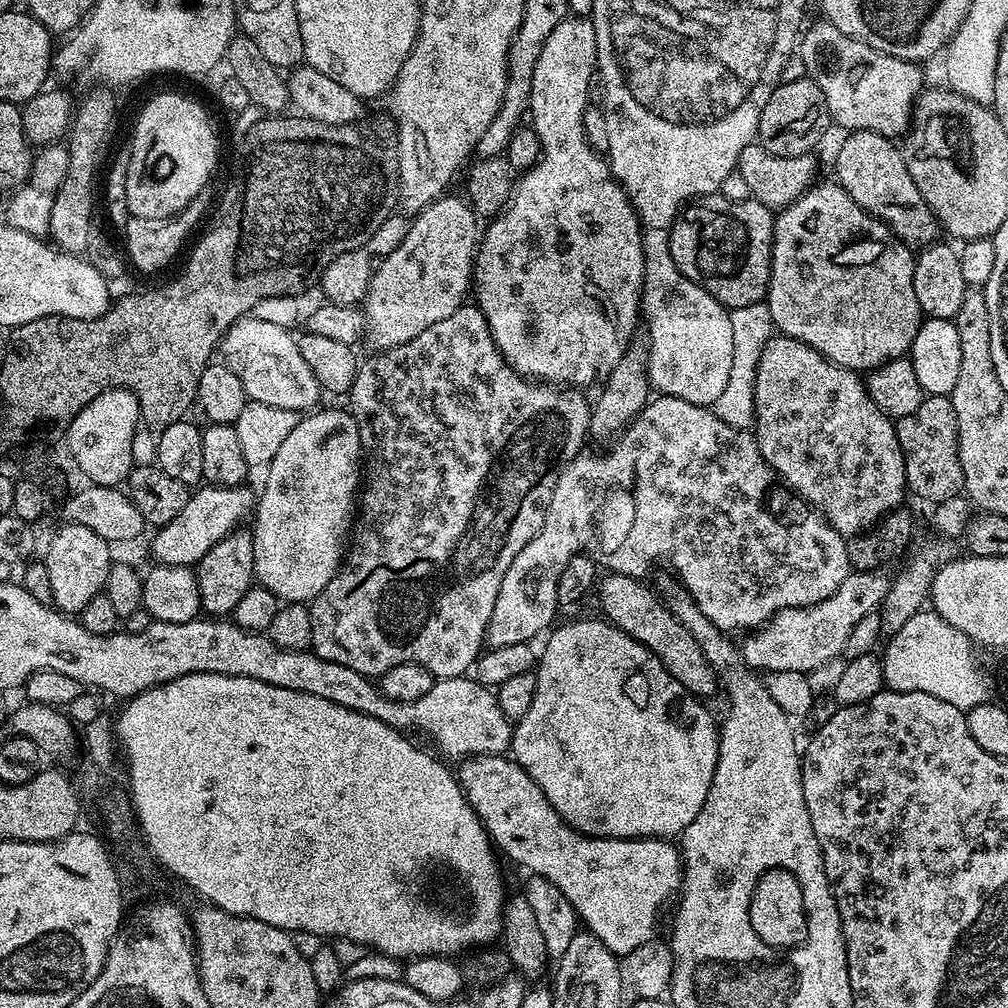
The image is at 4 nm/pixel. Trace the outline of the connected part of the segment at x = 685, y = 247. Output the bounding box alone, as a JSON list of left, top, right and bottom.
[668,194,773,310]

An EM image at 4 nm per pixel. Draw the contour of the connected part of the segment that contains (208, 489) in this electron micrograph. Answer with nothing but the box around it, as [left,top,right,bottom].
[152,486,254,566]

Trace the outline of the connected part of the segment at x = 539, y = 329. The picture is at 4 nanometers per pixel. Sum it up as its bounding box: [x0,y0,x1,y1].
[474,14,644,386]

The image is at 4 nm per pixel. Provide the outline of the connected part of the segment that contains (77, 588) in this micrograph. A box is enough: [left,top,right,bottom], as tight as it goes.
[42,523,114,614]

